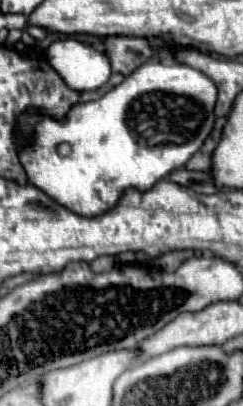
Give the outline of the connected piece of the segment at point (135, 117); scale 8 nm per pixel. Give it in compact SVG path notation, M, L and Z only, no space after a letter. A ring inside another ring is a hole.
M146 62L102 98L72 106L68 116L60 122L36 116L34 112L24 112L18 120L18 138L32 138L32 144L20 152L28 182L76 214L106 214L106 210L118 202L118 194L122 194L122 190L128 190L130 186L138 186L138 190L150 190L150 186L166 178L170 172L182 168L190 160L214 126L214 104L216 86L206 74L178 62ZM62 142L70 144L72 148L68 156L58 154L58 146Z

